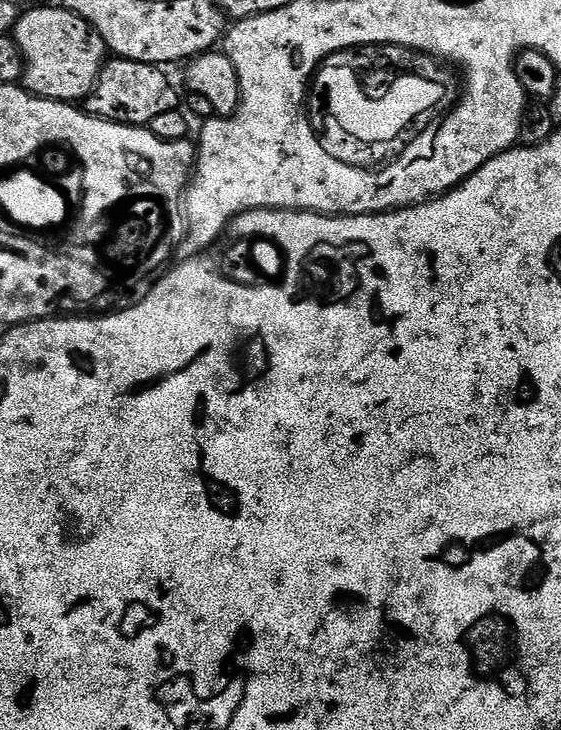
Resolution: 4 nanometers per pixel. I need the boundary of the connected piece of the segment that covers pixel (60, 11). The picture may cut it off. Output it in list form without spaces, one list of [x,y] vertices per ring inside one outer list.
[[[63,6],[21,11],[14,39],[24,55],[22,84],[27,91],[44,100],[87,101],[100,81],[100,72],[106,63],[106,47],[97,32],[78,14]]]

